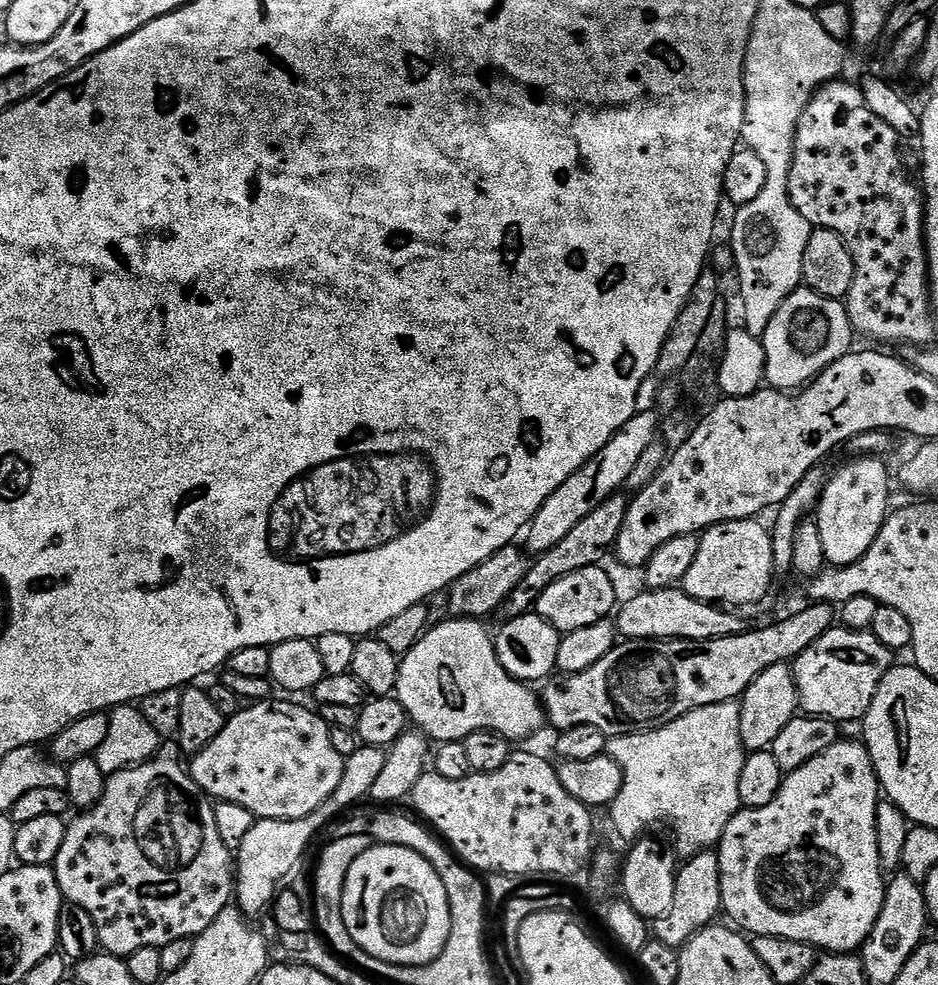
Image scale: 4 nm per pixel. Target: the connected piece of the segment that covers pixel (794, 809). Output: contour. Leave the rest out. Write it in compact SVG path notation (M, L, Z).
M841 738L826 750L822 750L822 754L810 758L810 762L806 762L798 770L787 773L780 784L774 802L766 802L766 806L761 808L744 808L737 812L736 817L726 826L718 845L723 911L726 916L728 912L729 918L733 920L731 923L737 929L752 936L790 938L794 942L806 942L813 948L824 952L855 953L857 950L863 949L870 930L874 930L874 926L878 922L878 914L882 910L886 887L886 873L880 867L878 838L876 837L876 808L879 806L881 799L880 779L876 776L868 749L864 747L859 739L847 740L847 738Z

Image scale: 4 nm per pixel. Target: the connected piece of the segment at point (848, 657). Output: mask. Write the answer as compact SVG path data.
M834 626L814 646L802 650L802 654L791 665L796 679L796 689L800 699L800 708L807 715L823 716L826 720L843 722L843 720L863 721L870 710L870 702L874 702L874 694L882 682L882 678L894 667L894 653L878 638L874 638L872 631L856 631L845 626Z

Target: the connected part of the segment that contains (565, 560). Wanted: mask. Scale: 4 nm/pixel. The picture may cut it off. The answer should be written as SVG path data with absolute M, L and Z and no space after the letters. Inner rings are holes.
M624 494L606 498L606 502L602 502L602 506L598 506L598 510L594 510L587 518L582 518L582 522L578 522L578 526L574 526L574 530L570 530L570 534L562 538L562 542L537 555L529 567L526 578L522 578L522 582L518 582L518 587L514 589L514 594L510 594L506 605L507 615L509 617L529 615L535 609L538 598L542 598L543 592L554 586L558 578L566 578L566 574L574 574L574 570L597 567L603 561L600 559L615 549L616 539L622 530L622 522L626 522L629 503L629 497L627 495L624 497Z

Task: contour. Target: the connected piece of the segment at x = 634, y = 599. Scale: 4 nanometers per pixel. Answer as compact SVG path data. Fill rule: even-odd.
M683 587L643 591L630 597L625 604L623 601L615 613L616 631L624 640L717 640L749 631L750 624L740 617L743 615L739 611L707 604L704 600L686 594Z

